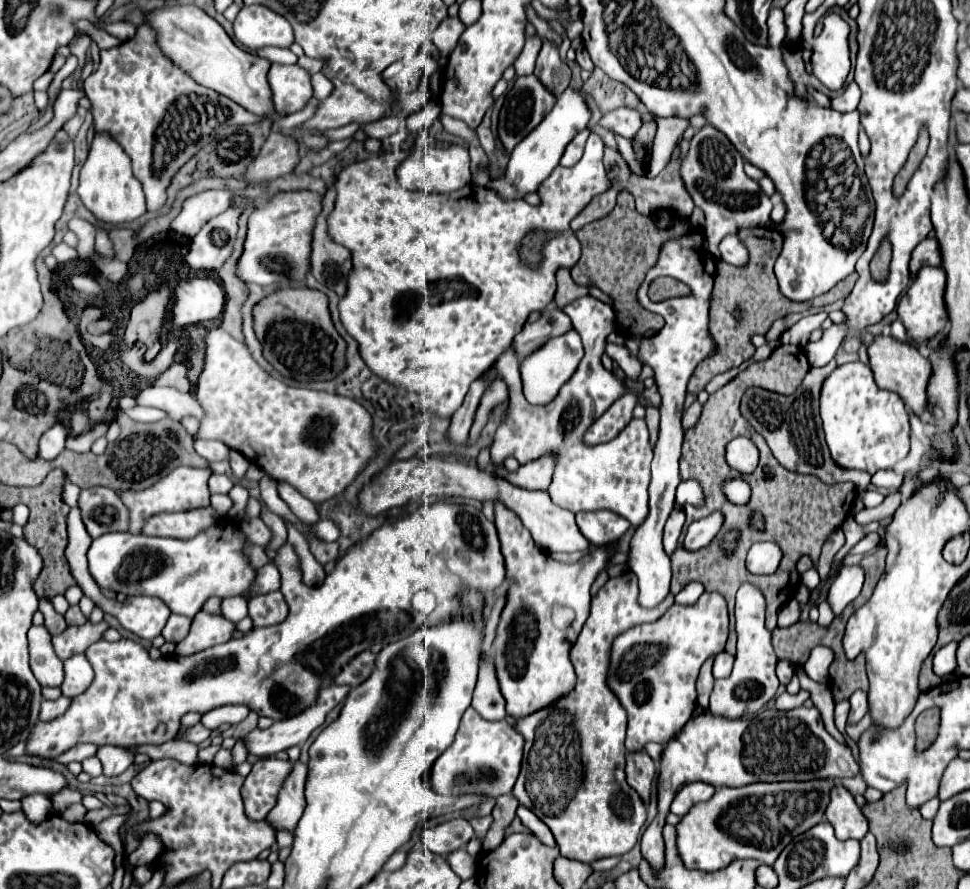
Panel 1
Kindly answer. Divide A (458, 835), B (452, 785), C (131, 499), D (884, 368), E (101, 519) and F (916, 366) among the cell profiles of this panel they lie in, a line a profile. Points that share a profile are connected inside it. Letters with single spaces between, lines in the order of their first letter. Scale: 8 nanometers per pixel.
A
B
C
D F
E

